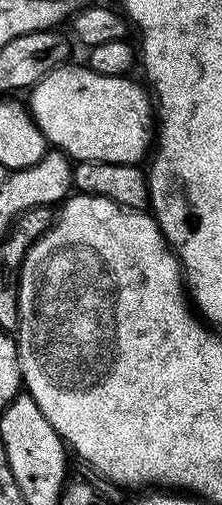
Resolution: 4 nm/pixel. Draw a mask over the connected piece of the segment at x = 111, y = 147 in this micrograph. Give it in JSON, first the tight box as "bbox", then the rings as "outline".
{"bbox":[28,66,156,164],"outline":[[[59,66],[47,74],[40,83],[35,84],[29,93],[28,107],[31,115],[34,117],[35,123],[38,124],[39,130],[46,136],[47,145],[53,146],[57,151],[70,157],[71,161],[79,160],[103,160],[104,162],[112,162],[113,164],[138,164],[147,159],[148,153],[152,148],[152,133],[156,128],[156,112],[152,107],[152,96],[149,91],[141,83],[130,80],[129,75],[125,76],[105,76],[104,74],[96,74],[88,66],[82,68],[70,68],[71,66]]]}

